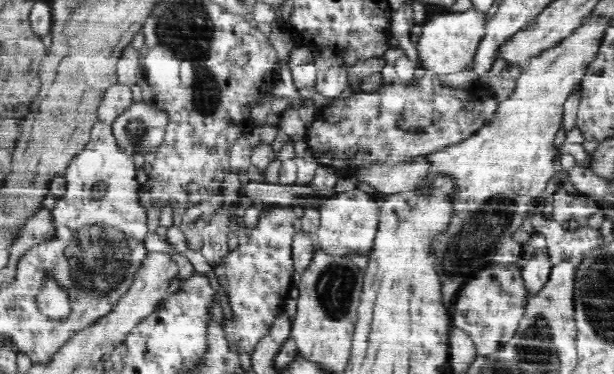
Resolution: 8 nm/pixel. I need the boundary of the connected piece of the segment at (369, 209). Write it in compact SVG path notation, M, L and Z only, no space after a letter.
M357 187L349 191L330 194L318 209L321 222L317 245L326 249L328 253L346 255L348 252L353 252L367 255L372 249L380 208L380 198Z

